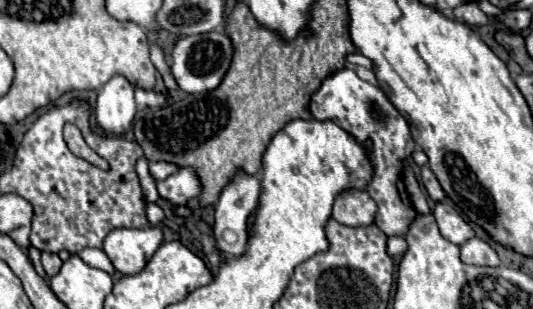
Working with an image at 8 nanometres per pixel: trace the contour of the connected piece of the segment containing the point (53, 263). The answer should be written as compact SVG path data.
M44 251L44 253L42 253L42 265L44 265L46 273L48 273L50 277L54 277L54 275L60 271L60 267L62 267L62 259L60 259L56 253Z

